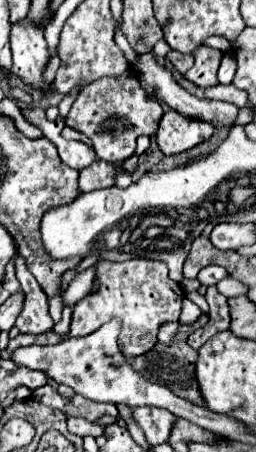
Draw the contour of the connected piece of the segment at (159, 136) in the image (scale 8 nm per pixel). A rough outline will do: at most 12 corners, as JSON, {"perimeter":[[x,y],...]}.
{"perimeter":[[164,112],[156,132],[170,156],[212,136],[212,124]]}

